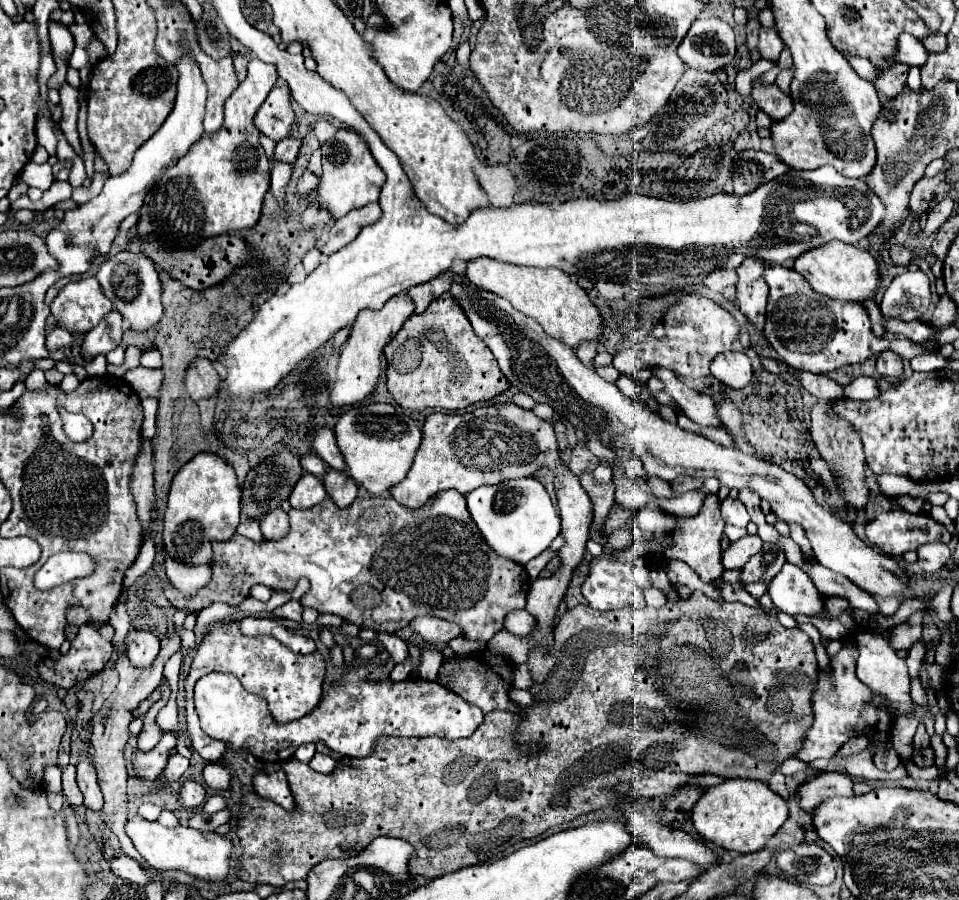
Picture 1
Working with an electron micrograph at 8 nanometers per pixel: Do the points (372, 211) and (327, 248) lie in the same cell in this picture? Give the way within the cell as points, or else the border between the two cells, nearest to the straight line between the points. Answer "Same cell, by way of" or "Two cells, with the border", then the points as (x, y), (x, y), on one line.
Same cell, by way of (363, 218)

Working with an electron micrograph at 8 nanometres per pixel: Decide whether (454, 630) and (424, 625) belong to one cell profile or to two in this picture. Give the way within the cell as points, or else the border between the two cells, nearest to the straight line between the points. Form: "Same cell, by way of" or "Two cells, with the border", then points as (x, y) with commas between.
Same cell, by way of (439, 633)

